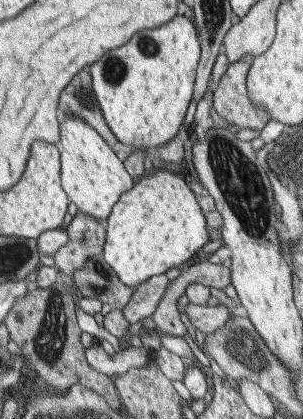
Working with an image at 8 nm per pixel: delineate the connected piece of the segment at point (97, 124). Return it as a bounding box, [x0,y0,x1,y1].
[58,67,117,145]

